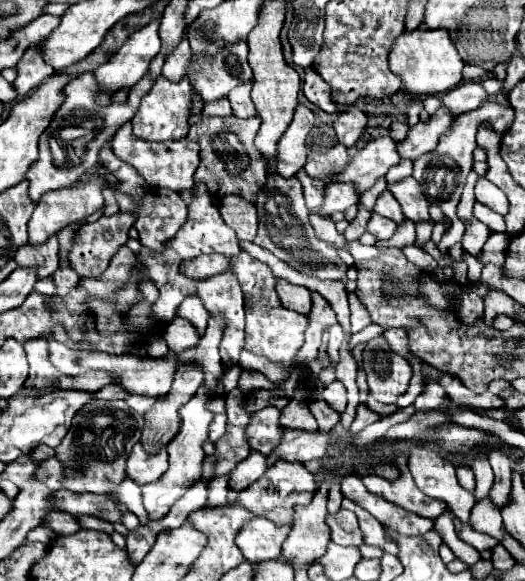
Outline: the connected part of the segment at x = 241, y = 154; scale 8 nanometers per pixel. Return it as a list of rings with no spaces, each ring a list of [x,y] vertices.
[[[235,115],[229,117],[201,117],[189,129],[189,139],[201,145],[201,165],[195,173],[197,183],[205,183],[207,191],[215,197],[223,197],[229,193],[243,195],[249,201],[257,199],[257,191],[267,181],[269,163],[263,153],[255,147],[255,135],[261,127],[261,119],[249,117],[239,119]]]

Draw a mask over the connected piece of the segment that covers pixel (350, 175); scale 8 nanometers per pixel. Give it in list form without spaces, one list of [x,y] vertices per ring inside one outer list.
[[[379,137],[359,149],[349,167],[345,167],[341,173],[331,175],[329,181],[351,183],[357,193],[363,193],[377,181],[377,177],[385,175],[389,167],[397,165],[399,159],[401,157],[397,153],[397,143],[391,137]]]

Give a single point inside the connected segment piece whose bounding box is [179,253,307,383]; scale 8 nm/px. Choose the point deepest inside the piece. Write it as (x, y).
(273, 331)

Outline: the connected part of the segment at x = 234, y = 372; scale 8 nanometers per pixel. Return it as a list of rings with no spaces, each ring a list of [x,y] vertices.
[[[239,365],[229,367],[229,371],[223,375],[223,387],[225,387],[225,393],[229,393],[231,389],[235,389],[235,387],[237,387],[239,375],[241,375],[241,367],[239,367]]]

